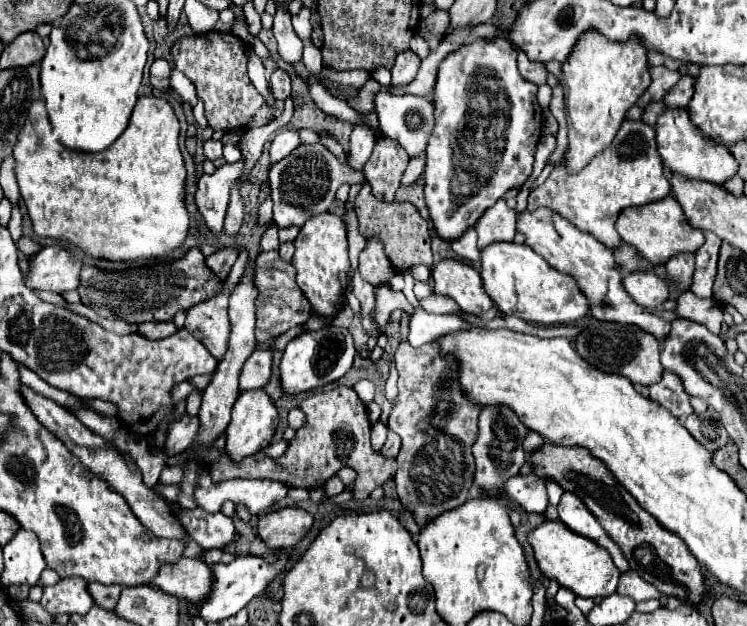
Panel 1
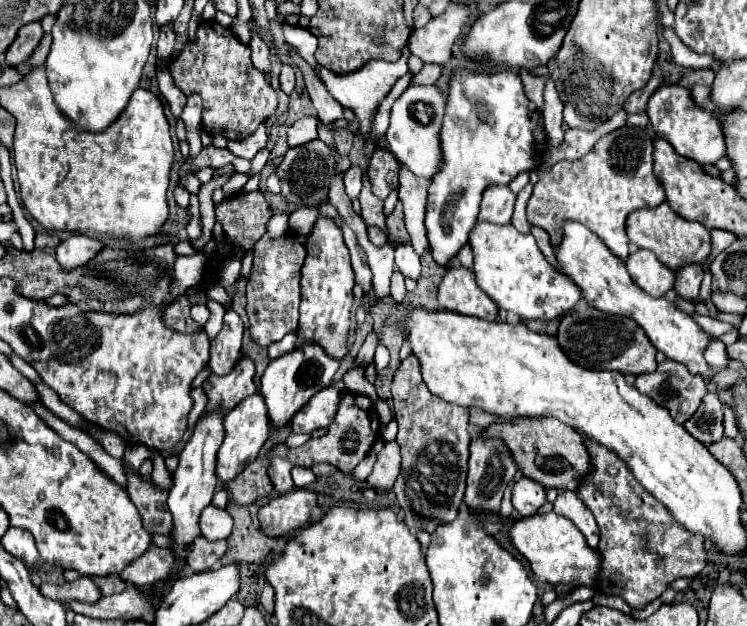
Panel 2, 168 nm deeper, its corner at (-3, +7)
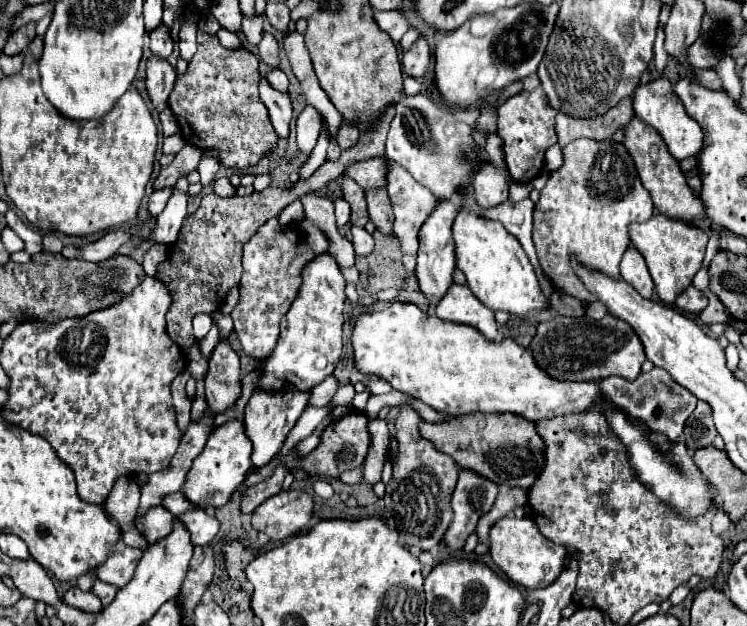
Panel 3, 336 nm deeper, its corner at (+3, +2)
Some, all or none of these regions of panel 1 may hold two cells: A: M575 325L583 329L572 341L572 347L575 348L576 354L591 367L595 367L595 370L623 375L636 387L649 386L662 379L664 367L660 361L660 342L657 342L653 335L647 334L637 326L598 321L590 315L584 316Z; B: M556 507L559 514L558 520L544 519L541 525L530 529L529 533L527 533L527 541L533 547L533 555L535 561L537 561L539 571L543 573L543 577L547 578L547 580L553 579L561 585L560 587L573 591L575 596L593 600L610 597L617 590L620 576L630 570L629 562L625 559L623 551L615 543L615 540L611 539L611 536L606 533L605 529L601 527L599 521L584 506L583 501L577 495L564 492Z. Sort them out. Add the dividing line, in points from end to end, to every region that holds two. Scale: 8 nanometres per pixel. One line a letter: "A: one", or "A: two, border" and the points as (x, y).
A: one
B: two, border (558, 520), (604, 549), (610, 555), (612, 562), (621, 574)

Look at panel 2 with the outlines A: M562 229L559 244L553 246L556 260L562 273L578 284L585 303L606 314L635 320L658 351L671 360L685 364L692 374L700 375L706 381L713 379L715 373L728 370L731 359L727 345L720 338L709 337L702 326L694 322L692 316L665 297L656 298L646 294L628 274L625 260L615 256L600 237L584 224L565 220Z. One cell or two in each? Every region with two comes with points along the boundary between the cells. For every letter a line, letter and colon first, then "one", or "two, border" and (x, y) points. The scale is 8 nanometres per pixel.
A: two, border (709, 337), (702, 355), (704, 361), (714, 373)

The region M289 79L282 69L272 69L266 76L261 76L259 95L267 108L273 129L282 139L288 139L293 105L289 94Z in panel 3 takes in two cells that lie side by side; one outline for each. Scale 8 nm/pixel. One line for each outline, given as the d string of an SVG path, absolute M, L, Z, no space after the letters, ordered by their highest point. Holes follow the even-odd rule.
M272 69L272 71L266 75L266 81L268 81L268 84L271 85L274 89L277 89L277 91L288 91L289 79L282 69Z
M261 76L259 95L265 108L267 108L273 129L282 139L288 139L290 120L293 115L293 105L287 92L277 91Z

